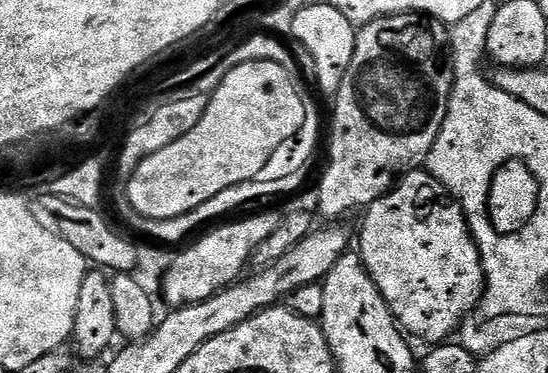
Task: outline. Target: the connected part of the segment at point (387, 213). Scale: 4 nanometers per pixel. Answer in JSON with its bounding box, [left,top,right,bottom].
[358,170,486,345]

